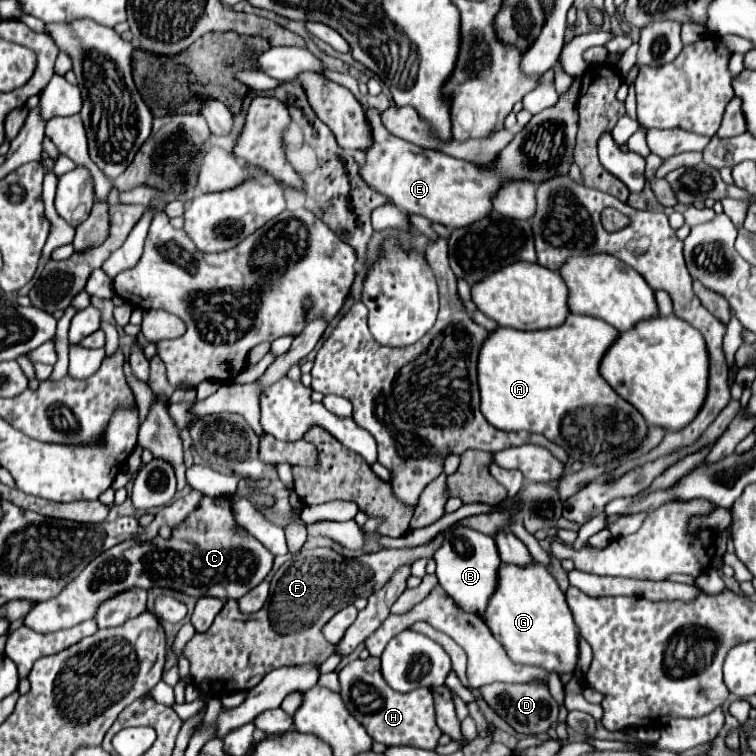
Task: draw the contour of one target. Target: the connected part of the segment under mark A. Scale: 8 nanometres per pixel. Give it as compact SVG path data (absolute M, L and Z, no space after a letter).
M569 314L561 326L549 330L523 332L499 326L489 332L477 360L481 412L485 420L507 432L539 432L565 448L571 458L587 464L605 464L617 456L633 452L647 436L647 424L643 416L637 414L629 402L619 398L619 394L615 394L615 390L611 390L599 374L599 362L607 348L615 342L617 334L619 332L607 322L583 314Z

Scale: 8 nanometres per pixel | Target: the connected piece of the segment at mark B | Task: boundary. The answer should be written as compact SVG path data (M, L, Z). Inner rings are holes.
M457 526L445 534L445 542L433 554L437 564L437 578L441 588L461 606L465 612L473 612L483 616L487 602L497 586L497 570L501 566L501 558L495 546L495 540L487 534L481 534L467 526Z

